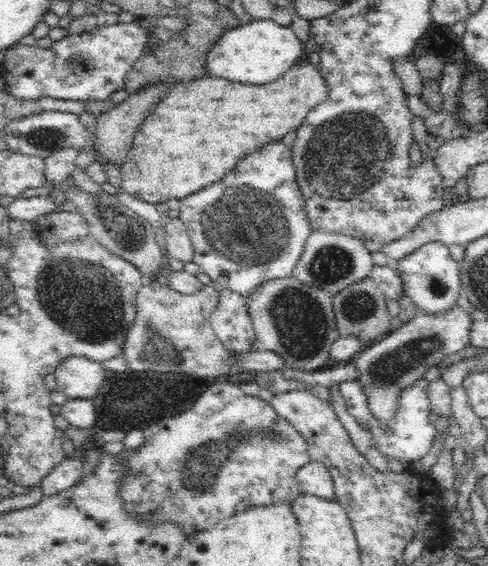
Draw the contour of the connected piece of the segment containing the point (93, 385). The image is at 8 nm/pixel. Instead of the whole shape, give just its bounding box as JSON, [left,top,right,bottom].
[55,357,105,399]

